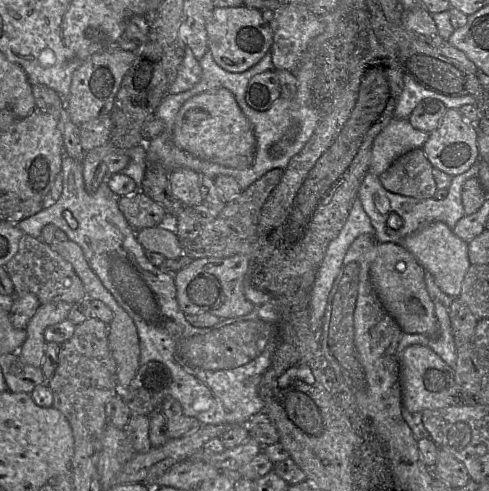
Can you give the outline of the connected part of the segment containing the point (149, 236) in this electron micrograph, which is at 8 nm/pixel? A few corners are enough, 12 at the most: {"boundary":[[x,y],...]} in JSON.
{"boundary":[[159,226],[136,231],[145,250],[177,259],[176,233]]}

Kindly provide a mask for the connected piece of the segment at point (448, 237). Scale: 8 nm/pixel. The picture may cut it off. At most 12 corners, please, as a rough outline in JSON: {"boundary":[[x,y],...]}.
{"boundary":[[443,222],[402,245],[436,284],[460,296],[471,266],[468,243]]}

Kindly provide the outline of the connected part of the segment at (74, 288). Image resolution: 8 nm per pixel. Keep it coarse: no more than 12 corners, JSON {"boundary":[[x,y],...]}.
{"boundary":[[24,234],[4,266],[14,295],[41,304],[85,298],[72,265]]}

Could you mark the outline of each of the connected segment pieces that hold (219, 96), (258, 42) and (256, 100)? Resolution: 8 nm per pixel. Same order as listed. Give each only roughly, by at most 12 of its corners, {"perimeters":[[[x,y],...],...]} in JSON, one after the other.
{"perimeters":[[[226,88],[185,101],[174,145],[234,169],[254,162],[253,128]],[[215,8],[208,48],[224,70],[242,73],[273,44],[262,11]],[[276,72],[249,80],[245,101],[266,111],[280,98]]]}

